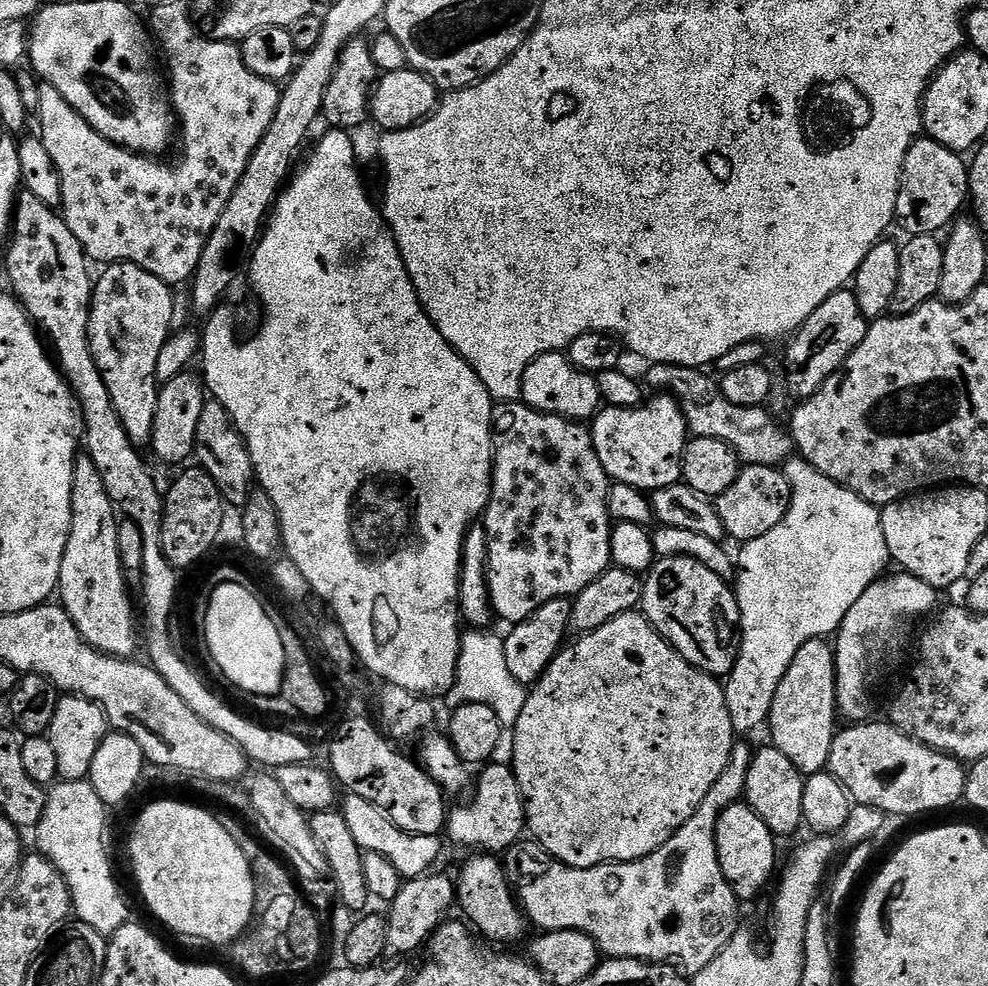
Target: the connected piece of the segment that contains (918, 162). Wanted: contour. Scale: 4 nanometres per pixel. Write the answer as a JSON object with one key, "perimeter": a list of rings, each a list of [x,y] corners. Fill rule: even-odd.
{"perimeter":[[[931,138],[914,141],[906,154],[906,162],[902,162],[895,223],[901,224],[909,237],[936,236],[963,213],[960,211],[966,208],[969,200],[965,157]]]}

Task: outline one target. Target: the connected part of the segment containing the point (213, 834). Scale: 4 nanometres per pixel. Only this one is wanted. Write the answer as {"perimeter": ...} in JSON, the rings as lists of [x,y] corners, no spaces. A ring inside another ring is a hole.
{"perimeter":[[[156,800],[141,810],[128,840],[128,852],[132,855],[132,872],[145,906],[170,931],[205,940],[208,944],[231,946],[253,927],[257,915],[258,877],[246,854],[242,854],[242,846],[238,846],[226,826],[222,826],[219,815],[211,816],[206,809],[183,804],[180,800]]]}

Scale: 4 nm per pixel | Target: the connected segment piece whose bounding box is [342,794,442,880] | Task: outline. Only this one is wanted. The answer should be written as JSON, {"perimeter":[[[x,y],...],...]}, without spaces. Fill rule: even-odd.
{"perimeter":[[[348,794],[343,800],[342,811],[346,818],[346,826],[350,826],[350,834],[354,834],[354,842],[358,842],[361,852],[382,854],[382,858],[386,858],[405,880],[416,880],[435,869],[432,867],[440,856],[440,836],[411,836],[406,830],[394,826],[388,815],[378,806],[366,802],[366,798]]]}

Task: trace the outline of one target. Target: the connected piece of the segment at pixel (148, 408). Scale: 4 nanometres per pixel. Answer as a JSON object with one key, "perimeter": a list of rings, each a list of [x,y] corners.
{"perimeter":[[[113,264],[101,272],[104,273],[98,276],[94,284],[92,313],[88,323],[90,350],[102,374],[102,382],[106,382],[106,390],[110,390],[114,410],[118,410],[118,418],[122,418],[122,426],[128,431],[132,443],[140,446],[143,445],[143,440],[151,441],[156,431],[156,411],[160,397],[156,367],[158,354],[162,354],[162,346],[174,328],[172,315],[176,312],[176,304],[172,301],[173,289],[137,264]]]}

